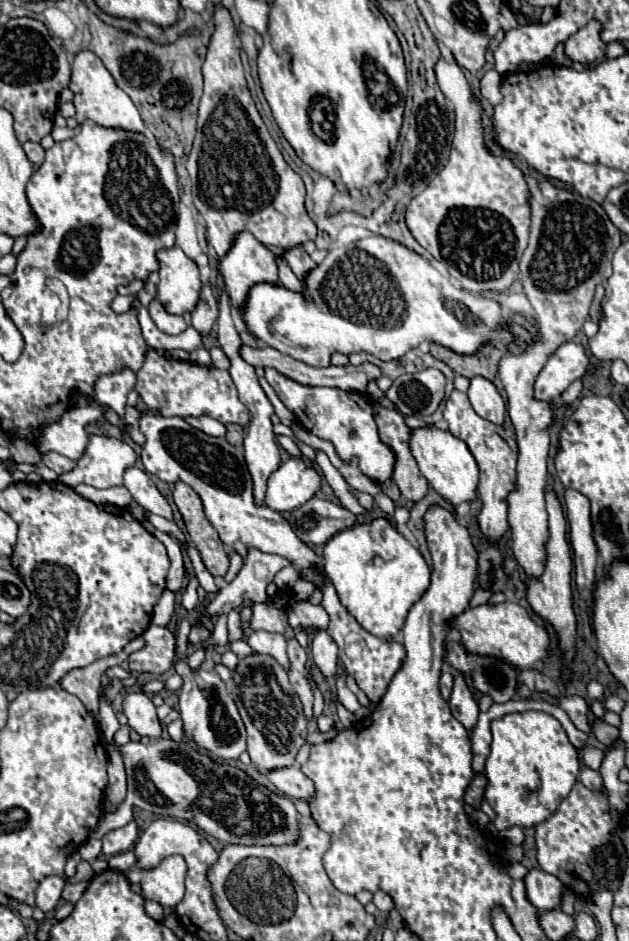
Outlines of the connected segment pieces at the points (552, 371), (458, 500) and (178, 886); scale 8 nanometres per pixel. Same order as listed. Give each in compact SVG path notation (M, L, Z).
M561 344L539 372L533 386L533 396L543 402L559 398L573 380L579 380L585 374L587 366L589 358L581 344Z
M435 426L429 428L417 428L411 436L411 452L419 464L421 474L427 478L429 486L451 506L459 506L463 502L477 498L477 480L479 480L479 468L469 452L467 444L459 438L455 438L447 430L439 430Z
M167 856L155 868L129 868L129 876L135 876L133 882L139 882L143 890L143 898L155 900L161 906L175 908L185 894L185 874L187 864L183 856Z

